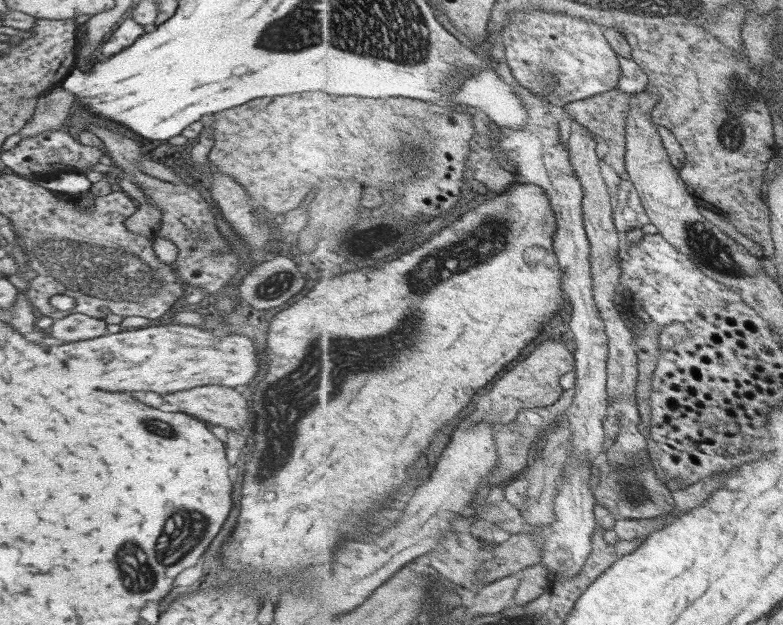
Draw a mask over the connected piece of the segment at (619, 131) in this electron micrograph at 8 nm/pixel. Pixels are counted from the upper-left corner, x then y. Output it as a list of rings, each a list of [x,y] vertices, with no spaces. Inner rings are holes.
[[[613,89],[563,107],[581,126],[603,138],[626,138],[626,126],[631,116],[634,93]]]

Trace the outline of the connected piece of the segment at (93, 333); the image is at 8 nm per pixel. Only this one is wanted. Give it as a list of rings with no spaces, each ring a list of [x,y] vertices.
[[[71,313],[55,320],[44,334],[72,343],[105,336],[107,332],[103,319],[94,319],[81,313]]]

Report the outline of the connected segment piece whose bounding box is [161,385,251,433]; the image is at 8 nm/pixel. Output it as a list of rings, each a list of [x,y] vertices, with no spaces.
[[[207,385],[175,393],[161,394],[165,403],[173,404],[177,412],[199,418],[211,425],[240,432],[249,418],[248,400],[234,388]]]

